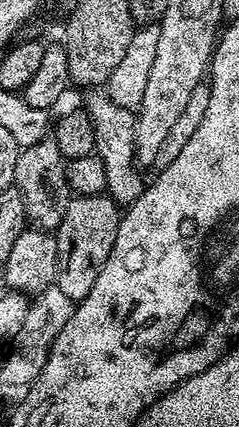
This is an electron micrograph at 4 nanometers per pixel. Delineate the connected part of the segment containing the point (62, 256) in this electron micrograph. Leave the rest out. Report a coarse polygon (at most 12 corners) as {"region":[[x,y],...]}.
{"region":[[74,195],[64,209],[56,286],[88,297],[116,245],[120,207]]}

